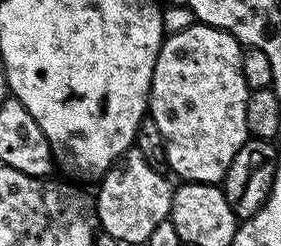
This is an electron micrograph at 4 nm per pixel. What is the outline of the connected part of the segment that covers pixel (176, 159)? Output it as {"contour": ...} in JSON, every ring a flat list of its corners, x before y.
{"contour":[[195,23,191,27,187,27,187,31,179,31,178,33,170,33,165,40,161,42,161,50,155,59,155,71,151,79,151,91,149,92,148,116,155,119,155,124,159,126,159,131,163,131,163,143,167,151,167,159,169,160,168,168,174,169,181,176,182,182,202,181,205,185,216,185,224,182,225,172,231,167,231,163,235,159,235,155,239,151,239,147,243,147,243,143,249,137,247,131,247,99,250,95,250,89,243,79,243,67,241,66,241,55,243,46,231,34,222,29,216,29,210,25]]}

